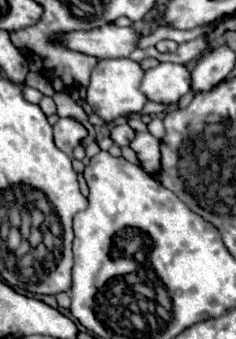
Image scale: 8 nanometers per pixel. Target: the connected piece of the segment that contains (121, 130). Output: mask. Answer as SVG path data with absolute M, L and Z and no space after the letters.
M120 123L120 125L114 125L114 127L112 127L110 135L112 135L112 139L114 139L116 145L124 147L124 145L130 145L130 141L132 141L134 135L136 135L136 131L134 131L128 123Z

